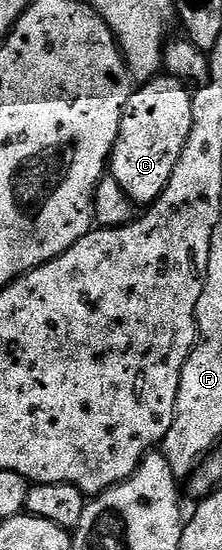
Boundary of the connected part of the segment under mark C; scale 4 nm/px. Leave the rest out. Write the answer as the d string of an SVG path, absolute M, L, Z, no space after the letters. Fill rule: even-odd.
M158 75L152 81L134 88L127 99L127 107L123 111L121 130L115 139L113 154L109 157L108 172L127 191L134 206L148 207L159 199L159 195L167 187L171 175L175 171L175 163L183 155L183 147L187 143L187 135L191 135L191 111L193 110L193 93L184 84L178 83L168 75Z

